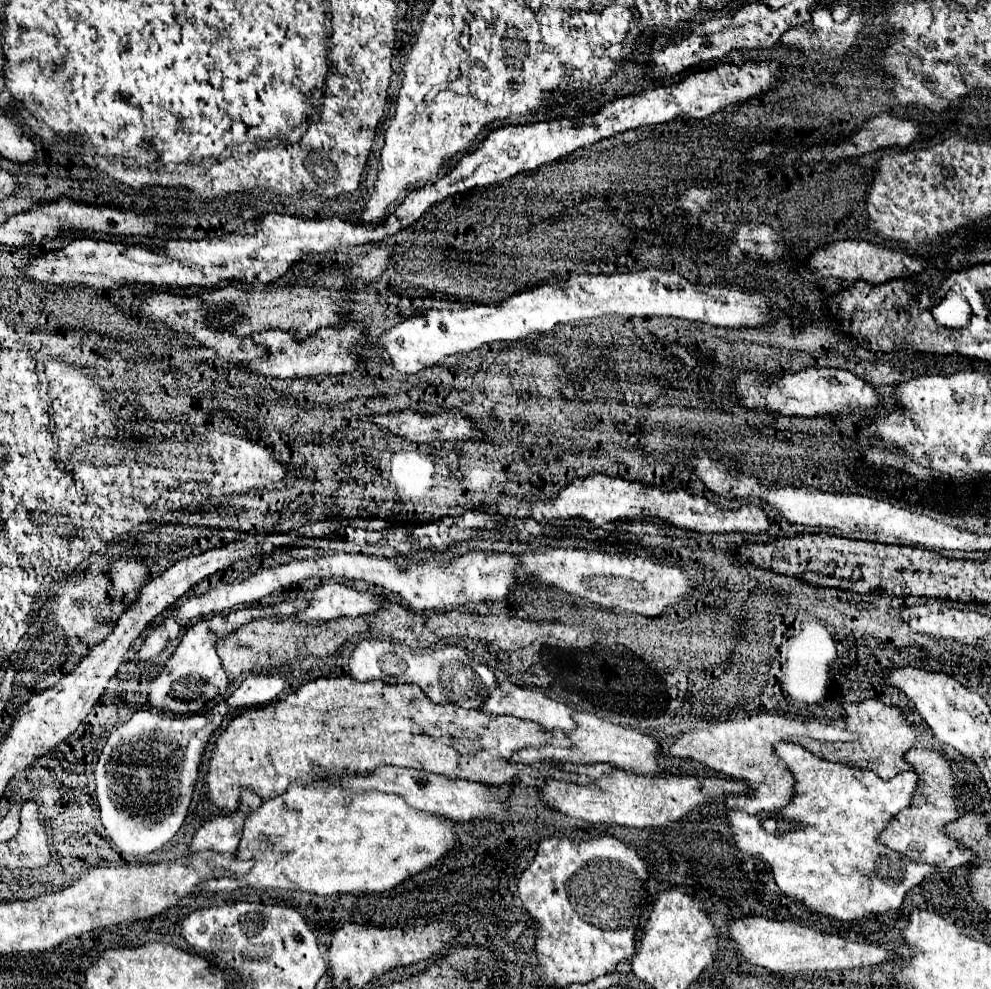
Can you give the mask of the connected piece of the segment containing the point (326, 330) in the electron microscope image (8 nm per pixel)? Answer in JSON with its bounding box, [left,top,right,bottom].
[245,327,365,379]

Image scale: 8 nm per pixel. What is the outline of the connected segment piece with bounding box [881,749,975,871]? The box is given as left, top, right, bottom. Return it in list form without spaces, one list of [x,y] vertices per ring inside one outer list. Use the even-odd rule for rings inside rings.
[[[911,749],[907,751],[905,759],[913,765],[913,769],[919,775],[919,789],[917,789],[917,795],[913,797],[911,807],[901,811],[891,821],[891,825],[883,831],[881,843],[913,861],[935,863],[943,871],[969,865],[971,861],[975,861],[975,853],[971,853],[971,849],[963,849],[963,845],[957,845],[955,837],[947,837],[947,829],[945,829],[951,821],[957,821],[961,815],[955,805],[955,795],[951,793],[955,785],[955,777],[953,777],[949,759],[929,749]]]

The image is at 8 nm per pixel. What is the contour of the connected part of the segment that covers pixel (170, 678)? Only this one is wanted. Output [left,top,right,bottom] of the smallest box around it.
[149,599,299,715]

